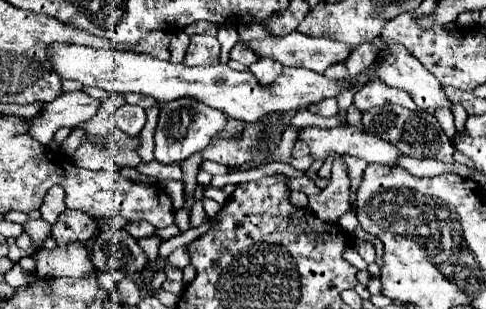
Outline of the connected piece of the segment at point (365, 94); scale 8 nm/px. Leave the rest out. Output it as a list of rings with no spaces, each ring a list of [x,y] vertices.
[[[372,79],[368,85],[356,91],[354,95],[354,105],[366,113],[374,105],[397,104],[412,111],[420,111],[409,95],[404,95],[404,91],[396,91],[396,87],[388,87],[382,79]]]

